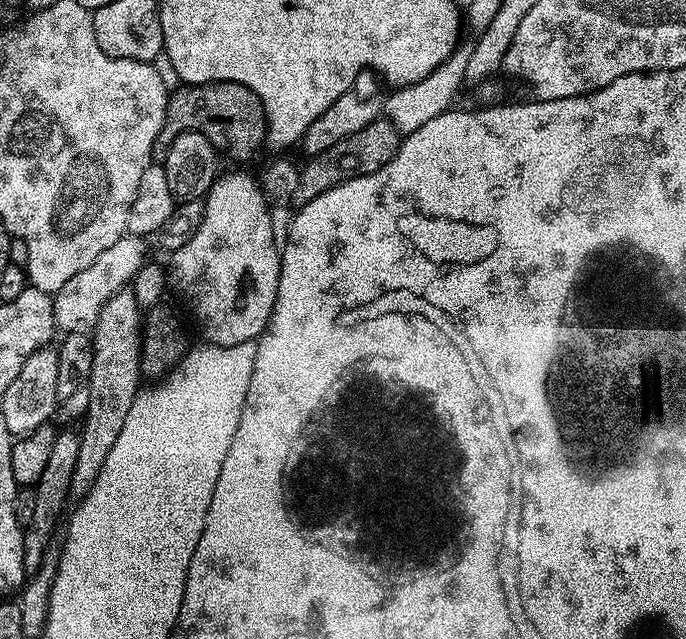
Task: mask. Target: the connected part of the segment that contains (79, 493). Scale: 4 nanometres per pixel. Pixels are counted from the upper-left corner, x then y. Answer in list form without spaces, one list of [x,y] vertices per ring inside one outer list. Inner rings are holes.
[[[121,290],[102,306],[95,324],[90,329],[93,344],[93,366],[90,367],[86,381],[88,387],[88,409],[84,412],[84,429],[79,429],[80,449],[78,450],[78,462],[74,466],[74,478],[70,478],[69,497],[79,502],[84,499],[90,490],[106,462],[106,454],[118,442],[118,434],[122,434],[122,422],[126,422],[126,414],[130,414],[130,406],[134,402],[137,392],[141,391],[142,373],[140,370],[140,338],[142,335],[142,309],[134,298],[131,290]]]

